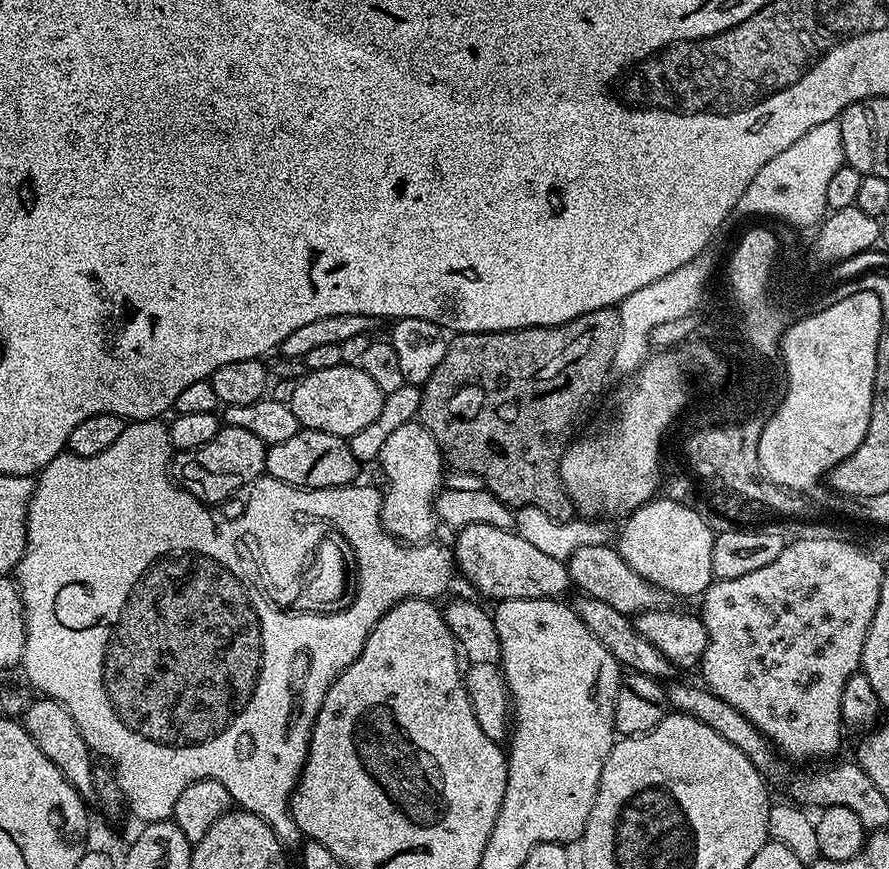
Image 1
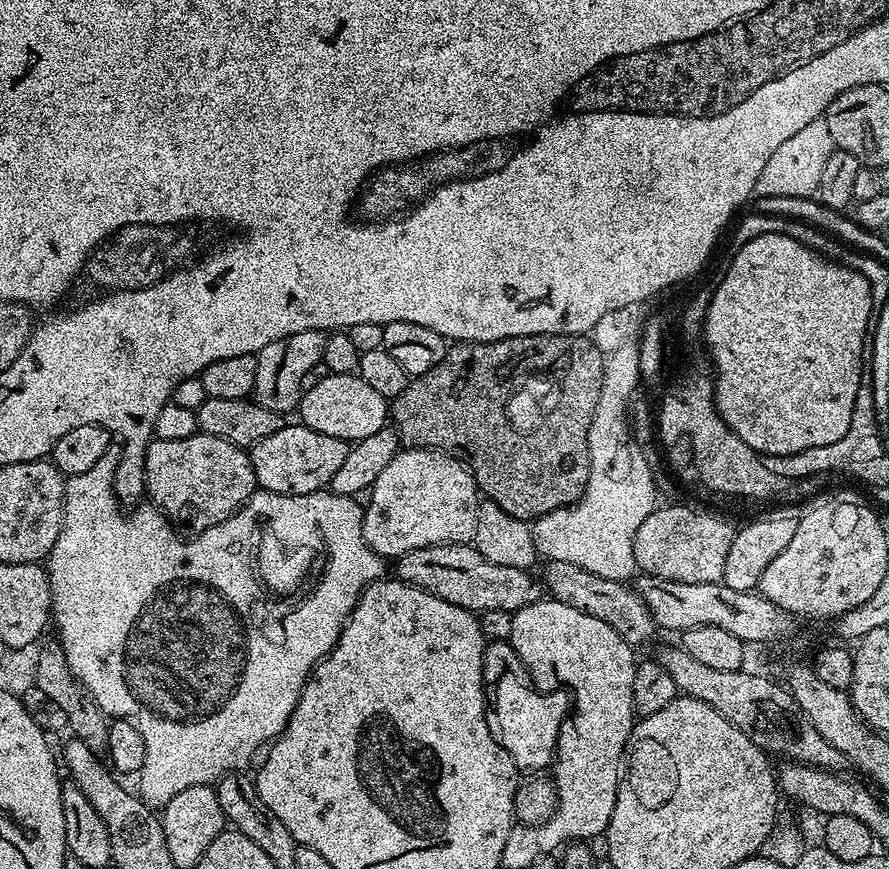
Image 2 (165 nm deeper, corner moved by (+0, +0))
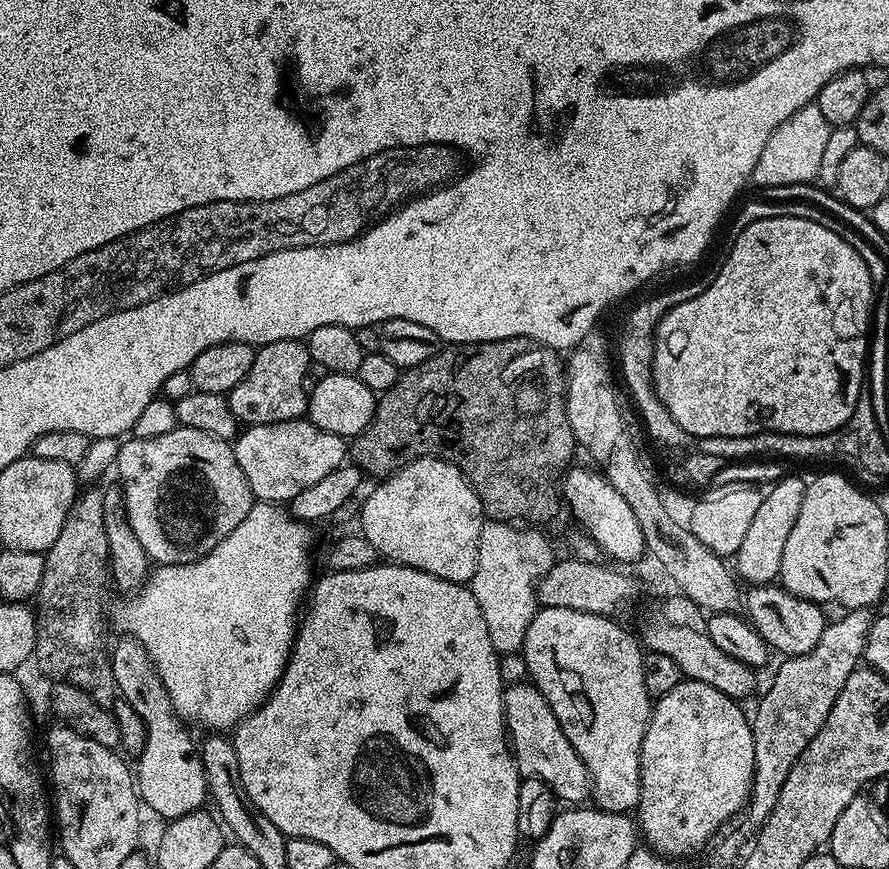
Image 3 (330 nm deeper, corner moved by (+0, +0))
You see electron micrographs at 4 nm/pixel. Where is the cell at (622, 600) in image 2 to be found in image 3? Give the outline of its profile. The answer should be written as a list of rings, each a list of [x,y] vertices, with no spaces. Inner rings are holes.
[[[671,594],[665,600],[660,600],[644,616],[640,624],[639,639],[643,647],[649,652],[667,654],[674,658],[681,677],[698,682],[706,682],[714,686],[714,690],[722,690],[729,698],[737,702],[744,699],[756,688],[757,673],[746,662],[738,662],[730,658],[710,638],[708,629],[708,616],[704,609],[694,603],[690,598],[679,594]]]

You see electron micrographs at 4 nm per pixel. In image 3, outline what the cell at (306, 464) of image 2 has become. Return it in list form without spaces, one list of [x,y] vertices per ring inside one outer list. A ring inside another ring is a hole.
[[[307,418],[245,427],[237,435],[234,447],[238,466],[242,466],[252,495],[260,502],[291,502],[302,490],[326,478],[330,470],[338,470],[346,460],[345,437],[330,434]]]

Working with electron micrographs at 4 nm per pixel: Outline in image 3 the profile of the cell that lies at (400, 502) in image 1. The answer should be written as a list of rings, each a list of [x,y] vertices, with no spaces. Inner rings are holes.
[[[417,456],[414,462],[402,466],[391,476],[383,477],[377,484],[380,485],[365,498],[364,505],[360,508],[359,531],[366,538],[366,542],[370,542],[370,546],[374,546],[374,550],[378,550],[380,557],[393,564],[405,564],[408,568],[417,568],[423,572],[429,572],[438,578],[449,580],[455,584],[467,585],[471,582],[474,578],[474,570],[478,570],[478,538],[482,534],[486,513],[480,501],[480,495],[472,489],[472,483],[462,474],[462,470],[458,470],[458,466],[454,466],[450,462],[439,460],[436,456]]]

